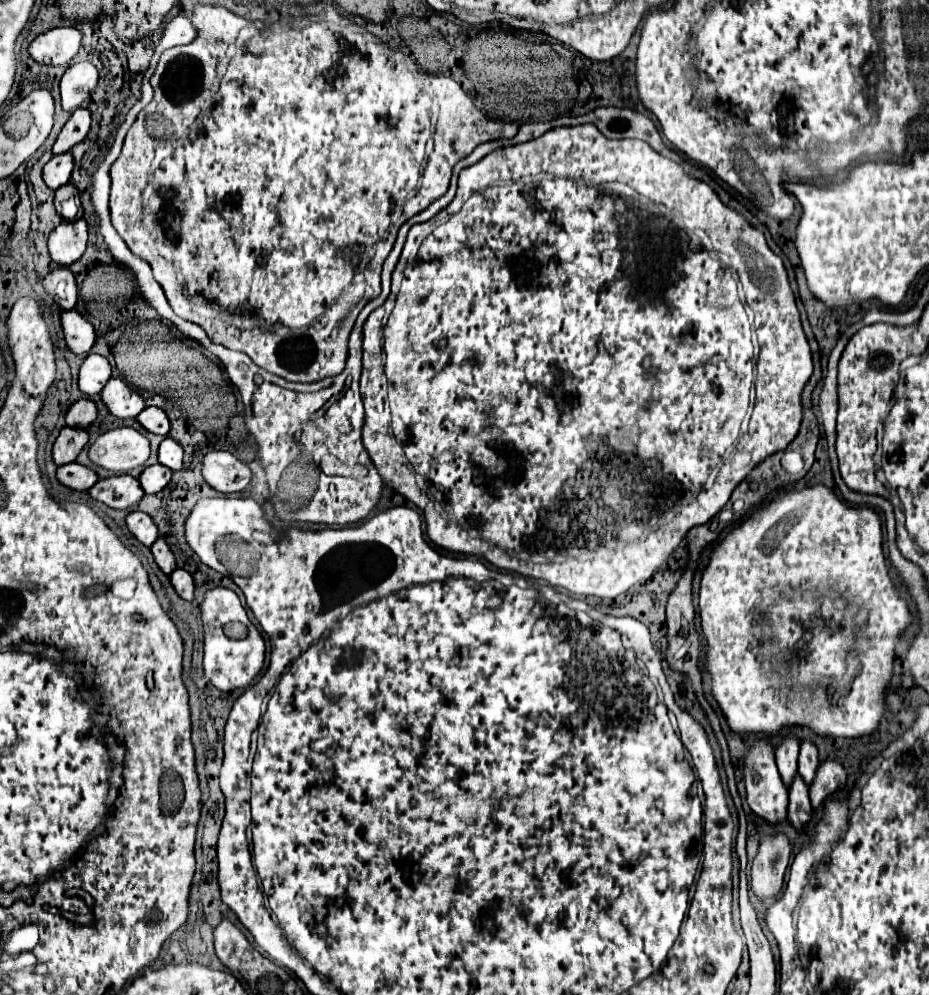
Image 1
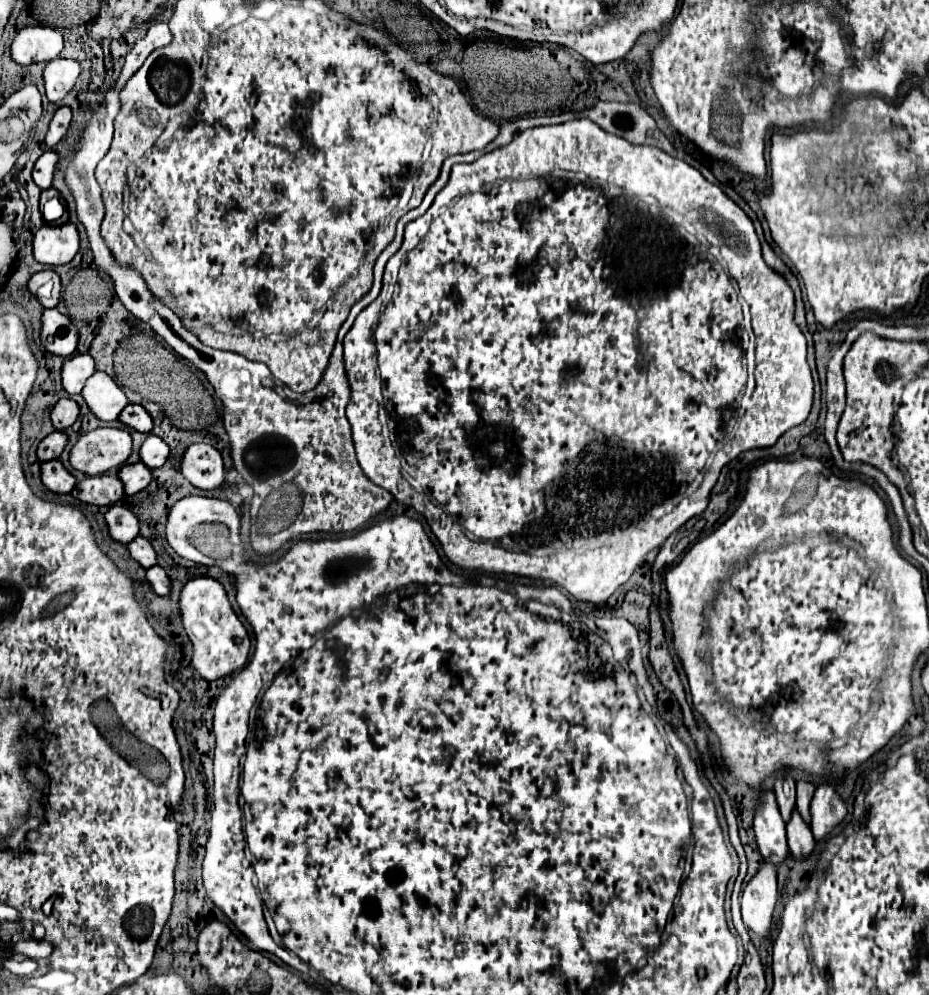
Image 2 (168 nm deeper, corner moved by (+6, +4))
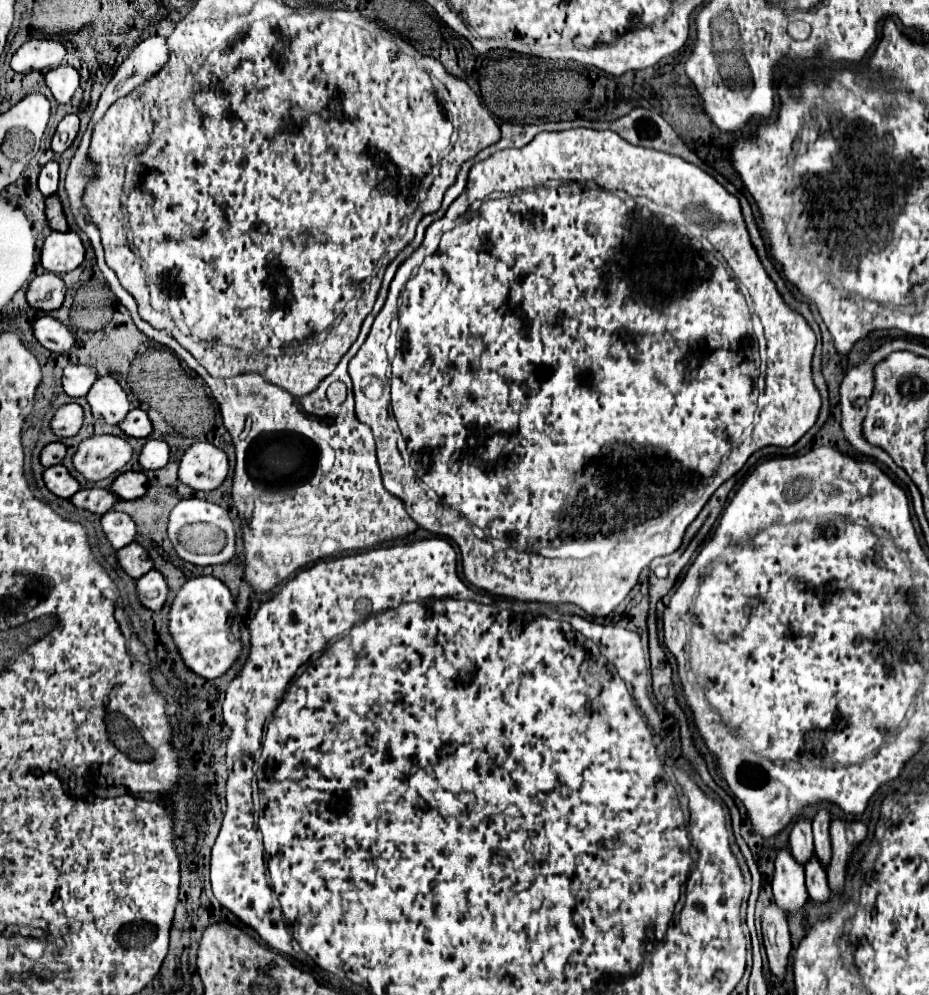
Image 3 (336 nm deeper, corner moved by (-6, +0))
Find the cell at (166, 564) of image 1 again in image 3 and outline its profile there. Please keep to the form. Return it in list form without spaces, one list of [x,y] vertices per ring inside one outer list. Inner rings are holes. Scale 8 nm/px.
[[[132,542],[132,544],[124,546],[122,550],[116,552],[116,556],[118,556],[118,562],[124,568],[124,572],[130,574],[132,578],[140,578],[154,568],[154,562],[148,556],[146,548],[138,542]]]

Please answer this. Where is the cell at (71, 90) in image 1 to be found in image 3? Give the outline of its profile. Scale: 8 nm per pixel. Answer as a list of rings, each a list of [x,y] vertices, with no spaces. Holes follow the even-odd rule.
[[[58,66],[46,72],[46,86],[52,90],[56,102],[66,104],[80,84],[80,74],[72,66]]]

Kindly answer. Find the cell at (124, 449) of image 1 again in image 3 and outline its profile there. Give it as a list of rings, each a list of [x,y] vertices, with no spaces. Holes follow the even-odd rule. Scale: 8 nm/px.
[[[102,434],[86,438],[78,446],[72,462],[86,480],[98,482],[124,468],[130,462],[132,452],[134,450],[126,438]]]

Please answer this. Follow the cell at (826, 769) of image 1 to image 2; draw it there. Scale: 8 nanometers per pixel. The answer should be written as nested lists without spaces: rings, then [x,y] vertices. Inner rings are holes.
[[[822,784],[816,788],[810,812],[812,812],[810,828],[812,828],[816,842],[824,840],[824,836],[830,834],[834,830],[834,826],[838,826],[848,814],[836,788],[832,788],[830,784]]]

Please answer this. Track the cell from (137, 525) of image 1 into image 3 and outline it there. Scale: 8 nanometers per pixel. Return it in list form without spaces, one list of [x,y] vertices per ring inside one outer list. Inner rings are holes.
[[[116,510],[106,512],[102,516],[102,528],[114,550],[120,550],[136,540],[136,524],[124,512],[116,512]]]

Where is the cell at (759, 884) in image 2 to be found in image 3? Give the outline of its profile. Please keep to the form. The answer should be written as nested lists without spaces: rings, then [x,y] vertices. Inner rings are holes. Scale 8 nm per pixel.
[[[772,900],[764,910],[762,910],[762,936],[764,936],[764,948],[768,954],[770,970],[778,978],[784,976],[786,964],[788,964],[788,954],[790,954],[790,932],[788,932],[788,920],[786,912]]]

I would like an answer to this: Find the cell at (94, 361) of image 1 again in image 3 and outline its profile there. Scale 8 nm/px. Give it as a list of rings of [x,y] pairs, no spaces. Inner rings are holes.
[[[70,364],[64,368],[64,380],[62,380],[62,386],[64,386],[64,392],[72,398],[82,398],[88,394],[88,390],[92,388],[92,384],[98,380],[98,374],[96,374],[96,368],[92,366],[84,366],[84,364]]]

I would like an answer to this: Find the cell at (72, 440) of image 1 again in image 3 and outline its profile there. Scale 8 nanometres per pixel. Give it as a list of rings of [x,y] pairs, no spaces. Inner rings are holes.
[[[52,442],[48,444],[44,450],[42,450],[42,456],[40,456],[40,462],[50,468],[50,466],[56,466],[64,460],[66,456],[66,444],[64,442]]]

